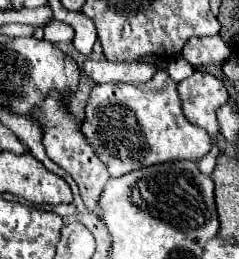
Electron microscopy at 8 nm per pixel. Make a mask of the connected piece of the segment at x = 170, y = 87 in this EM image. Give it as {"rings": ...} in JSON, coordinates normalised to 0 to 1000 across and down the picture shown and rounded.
{"rings":[[[669,263],[603,324],[402,324],[360,402],[343,502],[477,687],[636,633],[837,618],[887,571],[879,517],[770,456],[736,317]]]}

